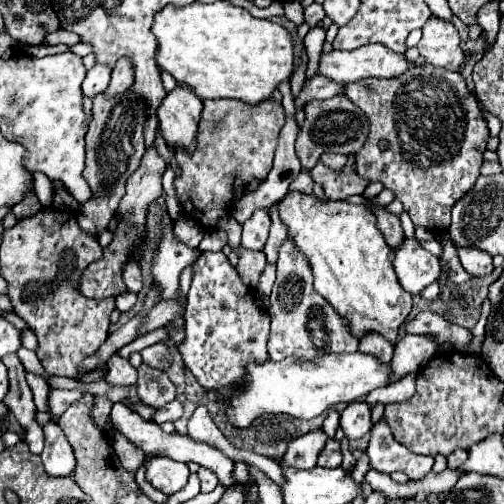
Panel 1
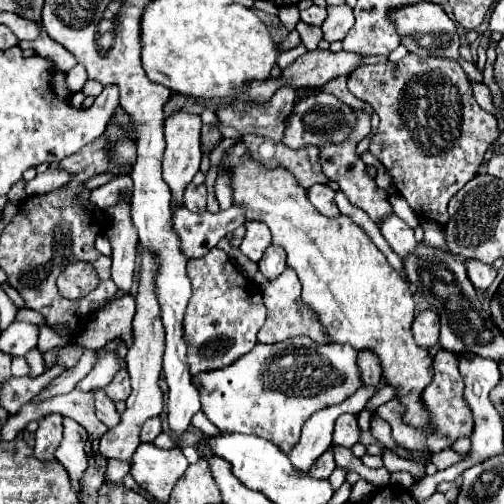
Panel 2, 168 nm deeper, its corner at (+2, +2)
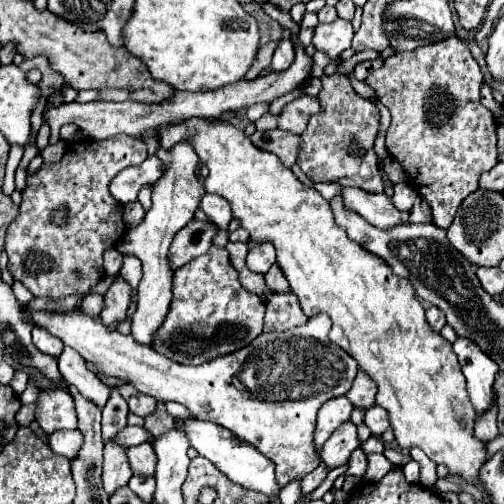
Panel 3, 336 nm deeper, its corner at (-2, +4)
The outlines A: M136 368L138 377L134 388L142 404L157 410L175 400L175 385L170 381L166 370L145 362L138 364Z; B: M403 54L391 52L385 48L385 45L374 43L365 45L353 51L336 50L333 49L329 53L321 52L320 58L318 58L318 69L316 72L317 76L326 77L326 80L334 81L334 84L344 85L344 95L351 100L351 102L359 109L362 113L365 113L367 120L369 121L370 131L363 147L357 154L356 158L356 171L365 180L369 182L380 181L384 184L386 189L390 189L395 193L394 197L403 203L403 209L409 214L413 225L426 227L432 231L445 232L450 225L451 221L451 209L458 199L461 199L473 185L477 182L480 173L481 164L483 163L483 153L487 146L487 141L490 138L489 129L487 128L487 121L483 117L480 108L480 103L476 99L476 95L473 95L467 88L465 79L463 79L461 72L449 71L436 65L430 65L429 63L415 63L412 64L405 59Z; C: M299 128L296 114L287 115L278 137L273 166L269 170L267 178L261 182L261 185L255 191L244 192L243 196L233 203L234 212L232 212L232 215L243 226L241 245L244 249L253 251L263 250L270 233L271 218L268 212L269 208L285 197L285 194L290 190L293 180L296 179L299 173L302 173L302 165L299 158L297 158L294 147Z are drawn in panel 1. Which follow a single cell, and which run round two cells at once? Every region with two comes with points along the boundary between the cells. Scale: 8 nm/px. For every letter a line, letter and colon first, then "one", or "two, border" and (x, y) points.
A: one
B: two, border (411, 63), (403, 72), (396, 76), (367, 77), (352, 81), (344, 86)
C: two, border (267, 210), (265, 208), (258, 208), (243, 225)

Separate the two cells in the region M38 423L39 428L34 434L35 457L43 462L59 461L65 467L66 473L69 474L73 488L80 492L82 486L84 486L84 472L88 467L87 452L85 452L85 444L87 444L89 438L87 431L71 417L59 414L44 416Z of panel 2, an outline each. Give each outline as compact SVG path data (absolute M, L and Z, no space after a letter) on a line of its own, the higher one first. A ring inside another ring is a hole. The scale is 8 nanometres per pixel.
M50 414L44 416L38 422L38 429L35 432L34 455L43 462L56 460L56 452L64 437L62 425L63 416Z
M63 416L62 425L64 437L56 452L56 460L65 467L73 488L80 492L84 486L84 472L88 467L85 444L89 436L82 425L77 424L71 417Z

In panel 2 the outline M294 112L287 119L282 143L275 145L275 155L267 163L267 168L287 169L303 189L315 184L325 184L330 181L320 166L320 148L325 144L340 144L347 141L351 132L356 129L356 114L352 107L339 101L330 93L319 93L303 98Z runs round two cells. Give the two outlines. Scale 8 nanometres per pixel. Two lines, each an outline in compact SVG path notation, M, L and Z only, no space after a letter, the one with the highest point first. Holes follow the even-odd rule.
M319 93L303 98L299 105L293 108L294 112L287 119L282 143L291 149L298 150L304 147L325 144L340 144L347 141L351 132L356 129L356 114L352 107L339 101L330 93Z
M283 143L275 145L275 155L267 163L267 168L287 169L303 189L315 184L325 184L330 181L320 166L320 147L310 146L294 150Z

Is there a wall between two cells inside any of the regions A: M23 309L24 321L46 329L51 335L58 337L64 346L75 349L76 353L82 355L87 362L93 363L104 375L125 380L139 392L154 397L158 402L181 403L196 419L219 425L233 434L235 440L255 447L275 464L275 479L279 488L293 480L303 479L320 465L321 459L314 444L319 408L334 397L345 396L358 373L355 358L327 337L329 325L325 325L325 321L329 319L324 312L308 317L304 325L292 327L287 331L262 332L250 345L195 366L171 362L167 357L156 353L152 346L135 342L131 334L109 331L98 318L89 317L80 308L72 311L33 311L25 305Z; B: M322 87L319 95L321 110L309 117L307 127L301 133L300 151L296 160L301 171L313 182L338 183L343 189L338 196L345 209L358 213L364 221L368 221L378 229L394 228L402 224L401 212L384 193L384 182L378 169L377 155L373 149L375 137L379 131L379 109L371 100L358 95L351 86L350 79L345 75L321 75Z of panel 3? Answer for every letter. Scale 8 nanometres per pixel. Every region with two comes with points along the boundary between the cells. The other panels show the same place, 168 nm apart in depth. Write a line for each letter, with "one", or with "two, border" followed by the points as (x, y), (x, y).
A: one
B: two, border (343, 187), (355, 186), (369, 192), (383, 193)

